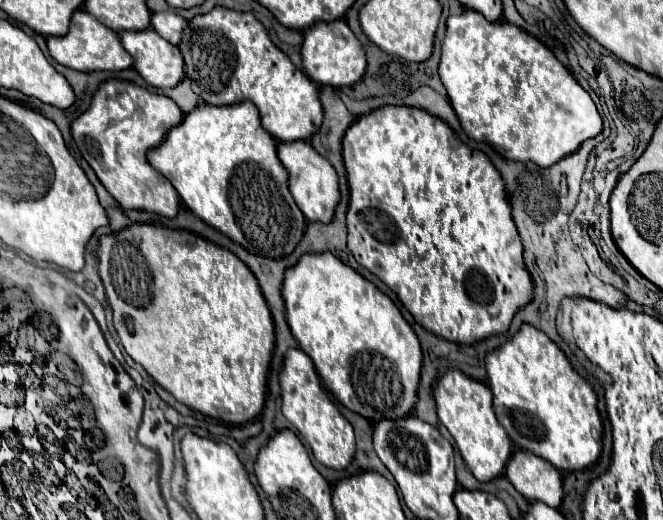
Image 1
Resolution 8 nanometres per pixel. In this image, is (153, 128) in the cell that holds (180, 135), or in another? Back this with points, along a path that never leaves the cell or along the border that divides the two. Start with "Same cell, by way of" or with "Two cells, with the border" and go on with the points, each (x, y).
Two cells, with the border (176, 190), (164, 175), (152, 167), (152, 164), (148, 161), (147, 154), (164, 141), (170, 129), (173, 129), (184, 120), (185, 114)

